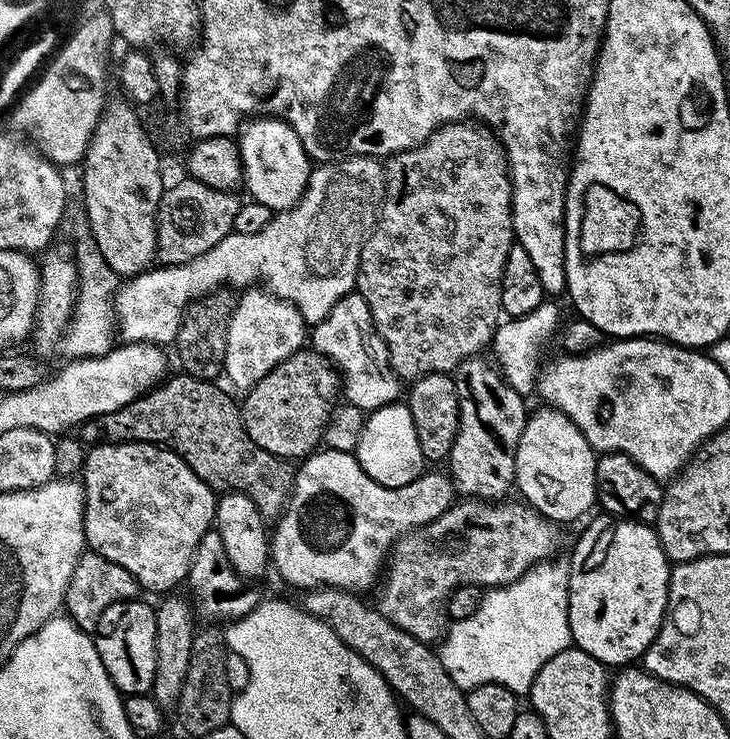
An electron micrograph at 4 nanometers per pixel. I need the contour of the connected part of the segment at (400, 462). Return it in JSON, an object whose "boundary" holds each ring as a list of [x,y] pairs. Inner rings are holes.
{"boundary":[[[397,402],[376,408],[369,413],[361,427],[359,442],[354,451],[359,464],[370,478],[382,486],[397,488],[408,485],[419,477],[426,466],[418,443],[413,415],[405,403]]]}

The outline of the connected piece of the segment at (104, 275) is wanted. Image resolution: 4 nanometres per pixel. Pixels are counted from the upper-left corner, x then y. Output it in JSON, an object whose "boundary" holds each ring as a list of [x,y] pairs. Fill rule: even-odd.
{"boundary":[[[80,202],[69,203],[64,209],[66,228],[76,235],[74,243],[74,259],[78,267],[78,291],[76,306],[72,310],[72,319],[68,321],[58,345],[68,358],[85,356],[104,356],[114,347],[114,311],[113,297],[117,292],[118,277],[110,266],[106,266],[106,258],[102,258],[102,250],[98,250],[98,242],[94,242],[92,231],[88,229],[88,215]]]}

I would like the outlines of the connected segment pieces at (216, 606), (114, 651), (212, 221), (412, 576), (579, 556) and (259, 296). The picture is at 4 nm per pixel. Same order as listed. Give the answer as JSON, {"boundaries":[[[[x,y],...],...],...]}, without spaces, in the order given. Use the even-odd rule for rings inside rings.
{"boundaries":[[[[209,530],[202,542],[198,542],[198,550],[192,559],[186,581],[186,588],[192,591],[190,600],[195,611],[212,620],[241,620],[246,614],[253,612],[258,603],[258,595],[248,584],[251,583],[238,575],[234,566],[230,566],[230,558],[226,558],[226,546],[222,546],[222,538],[215,530]]],[[[137,598],[123,605],[124,613],[112,624],[105,636],[95,637],[98,658],[106,666],[106,674],[112,684],[125,697],[151,693],[155,678],[155,614],[152,604],[143,604]]],[[[191,178],[169,185],[159,200],[159,212],[156,215],[157,259],[163,265],[180,265],[218,246],[222,238],[231,234],[234,218],[238,214],[242,200],[235,191],[214,190],[202,182]]],[[[464,498],[434,518],[434,522],[423,524],[400,537],[390,549],[386,571],[382,576],[378,601],[380,613],[390,618],[394,626],[406,630],[406,634],[432,646],[445,635],[449,627],[448,599],[455,588],[467,584],[478,584],[484,590],[501,588],[503,584],[525,576],[535,564],[553,559],[557,555],[556,543],[560,540],[556,533],[557,525],[524,502],[508,503]]],[[[607,514],[601,515],[601,520],[596,520],[576,540],[576,549],[570,555],[568,566],[568,625],[572,631],[572,644],[581,648],[586,654],[598,658],[605,666],[628,666],[639,661],[644,651],[651,646],[664,621],[664,611],[668,605],[668,577],[670,575],[670,561],[660,545],[660,537],[656,534],[655,527],[639,524],[636,520],[613,518]]],[[[249,287],[239,297],[228,323],[223,375],[228,376],[233,384],[231,387],[237,393],[248,393],[284,359],[303,349],[305,344],[306,325],[298,309],[290,301],[273,296],[263,287]]]]}

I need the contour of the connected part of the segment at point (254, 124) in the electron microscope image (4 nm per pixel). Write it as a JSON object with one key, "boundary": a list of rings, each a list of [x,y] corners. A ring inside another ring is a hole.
{"boundary":[[[252,118],[243,125],[238,143],[244,167],[242,184],[245,189],[248,187],[247,195],[262,206],[270,206],[273,213],[293,208],[308,189],[314,167],[295,130],[282,118]]]}

